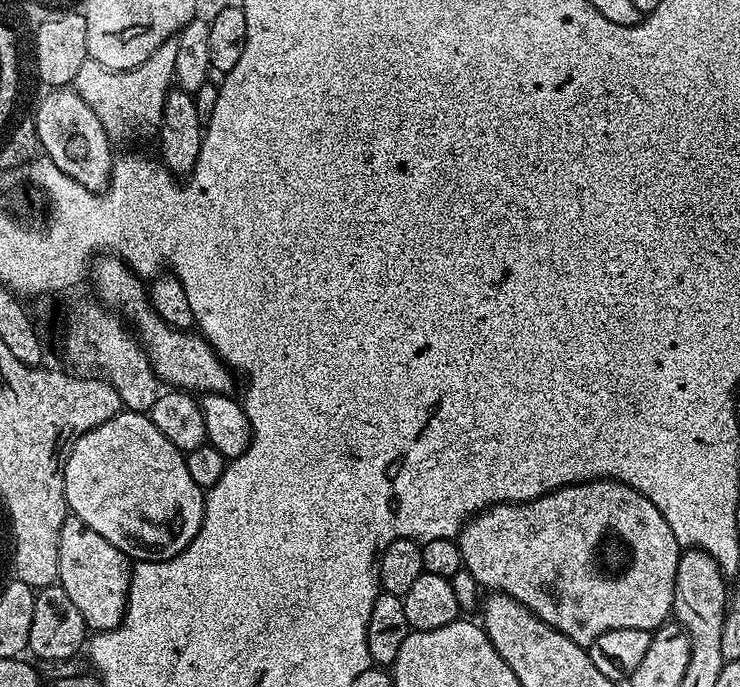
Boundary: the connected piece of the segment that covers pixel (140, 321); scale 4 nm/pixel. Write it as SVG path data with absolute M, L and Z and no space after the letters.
M104 254L99 260L100 265L92 272L92 284L96 287L95 299L109 310L124 308L123 319L130 325L131 331L144 349L150 366L165 385L191 394L228 394L233 391L232 369L221 360L220 355L208 345L203 336L192 330L172 328L166 322L162 322L162 318L158 318L148 300L145 281L130 271L117 256Z

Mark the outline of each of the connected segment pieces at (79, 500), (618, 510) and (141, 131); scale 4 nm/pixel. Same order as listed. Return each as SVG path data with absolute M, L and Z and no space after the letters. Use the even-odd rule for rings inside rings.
M121 410L114 418L102 422L102 426L82 434L71 445L70 458L66 462L66 470L64 471L66 502L68 503L69 513L77 516L82 522L86 522L86 526L90 526L90 530L98 530L98 534L102 534L102 538L106 538L106 542L114 542L114 546L118 546L118 550L122 550L125 556L133 561L174 558L182 550L186 550L186 546L190 546L190 542L196 537L202 526L202 518L204 517L205 489L200 488L198 482L194 482L194 478L190 478L190 470L186 470L184 458L185 453L177 449L163 436L158 427L154 426L154 422L148 414Z
M583 480L580 484L567 484L553 492L547 492L537 500L527 500L525 504L505 502L493 504L491 508L485 508L477 512L461 530L458 537L463 571L468 572L477 582L481 589L492 592L505 592L510 598L522 602L539 618L546 622L554 630L566 634L566 638L573 640L575 644L585 646L594 642L598 634L606 634L606 630L646 630L652 632L660 623L672 616L672 603L674 602L674 578L678 574L678 558L682 551L680 543L674 538L674 530L662 518L658 506L650 502L638 490L634 490L628 484L619 484L617 480Z
M175 38L162 42L146 62L134 66L130 70L114 70L102 66L96 60L89 60L78 70L74 81L74 91L83 98L86 106L98 114L108 139L136 140L139 136L157 135L162 122L162 106L166 102L166 94L174 84L174 61L178 54L178 42Z

